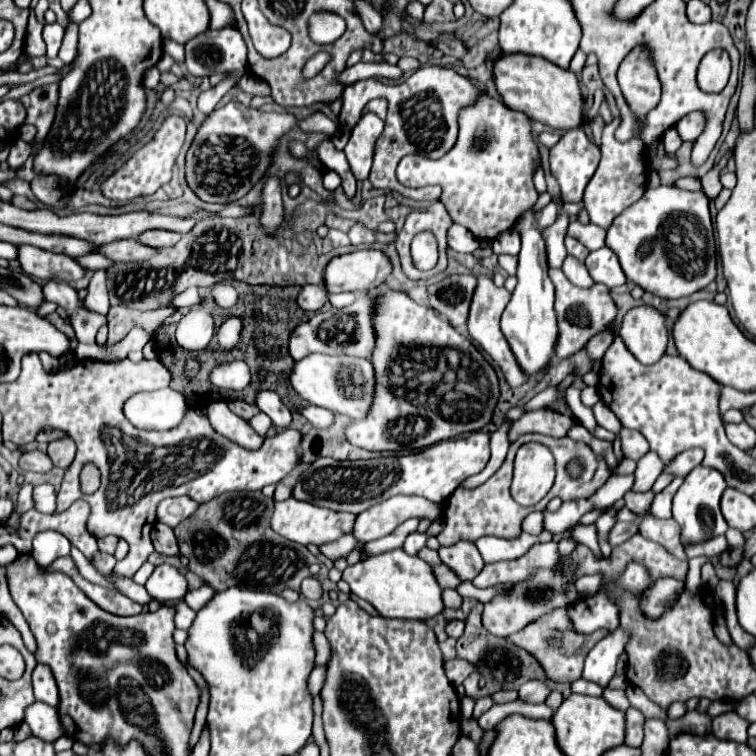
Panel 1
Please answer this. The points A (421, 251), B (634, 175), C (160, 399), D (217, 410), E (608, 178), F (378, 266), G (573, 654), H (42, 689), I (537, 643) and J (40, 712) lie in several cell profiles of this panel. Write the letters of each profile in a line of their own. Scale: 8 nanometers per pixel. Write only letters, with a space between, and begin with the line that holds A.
A
B E
C
D
F
G I
H
J

